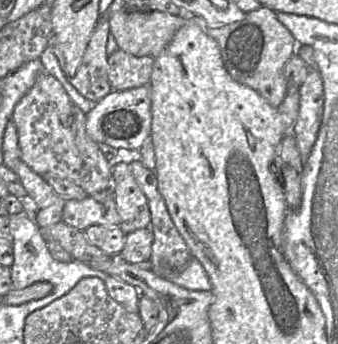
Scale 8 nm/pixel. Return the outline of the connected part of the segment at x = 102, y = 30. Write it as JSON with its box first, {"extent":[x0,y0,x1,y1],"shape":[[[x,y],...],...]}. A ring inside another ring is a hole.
{"extent":[48,16,113,103],"shape":[[[102,16],[88,42],[76,75],[71,76],[66,68],[65,58],[57,37],[52,34],[48,47],[56,56],[66,79],[85,98],[97,103],[113,89],[108,79],[107,39],[110,33],[109,20]]]}

